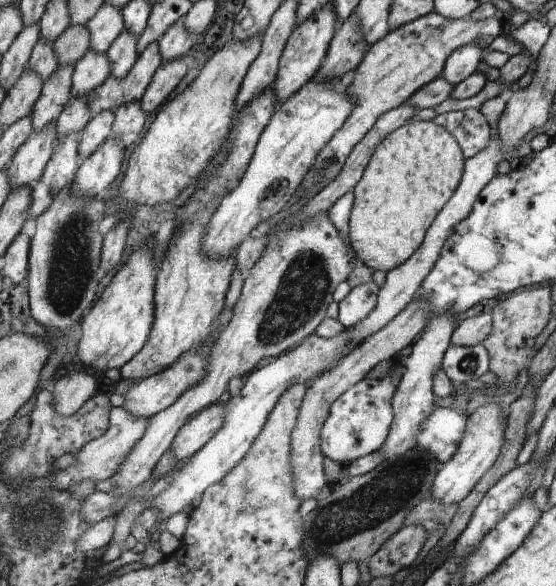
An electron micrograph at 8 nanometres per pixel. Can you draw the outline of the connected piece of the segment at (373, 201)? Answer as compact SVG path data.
M416 118L387 135L375 153L354 190L354 203L349 218L349 237L359 259L374 270L389 273L403 265L424 242L429 228L440 211L448 205L464 177L467 157L461 144L440 120L421 121Z

